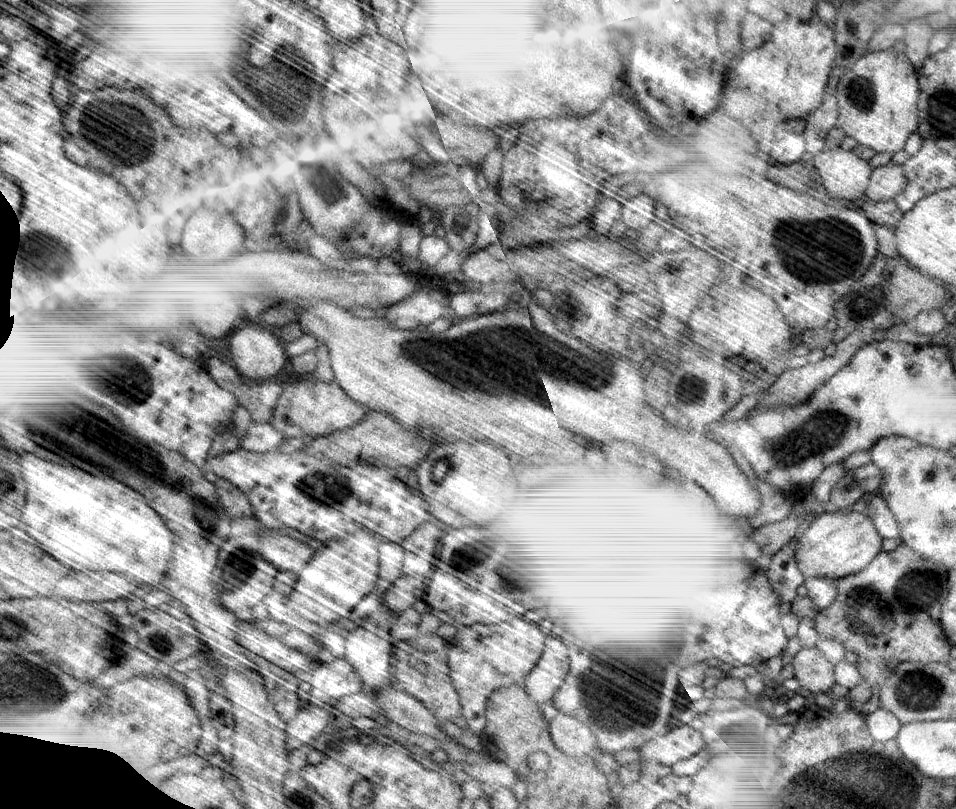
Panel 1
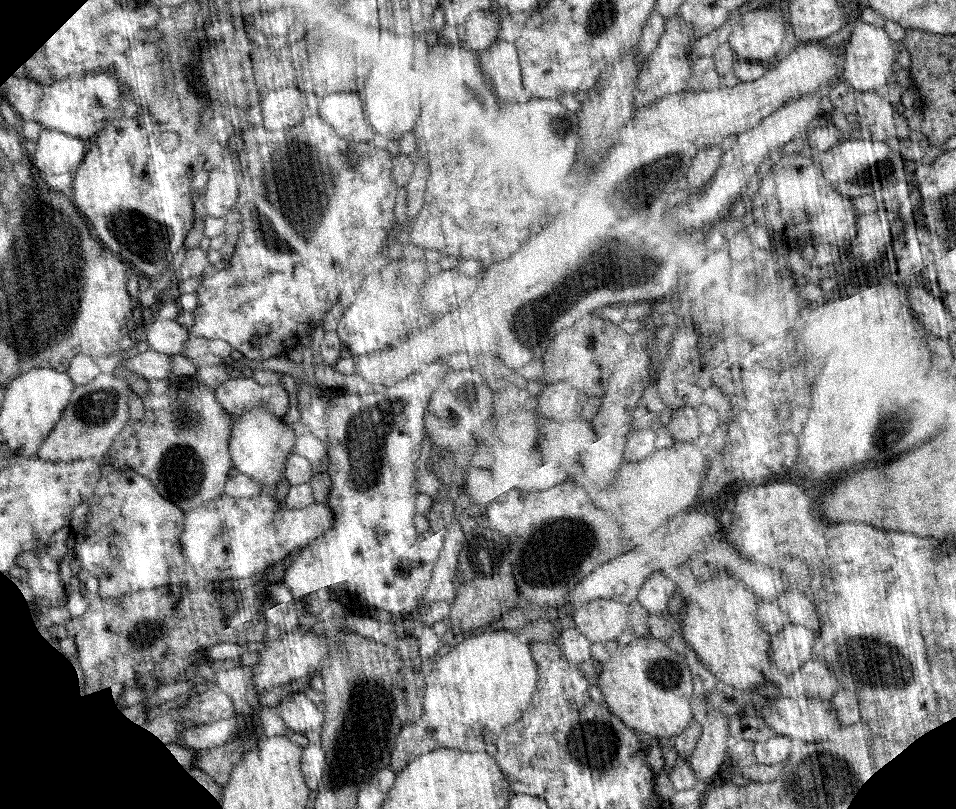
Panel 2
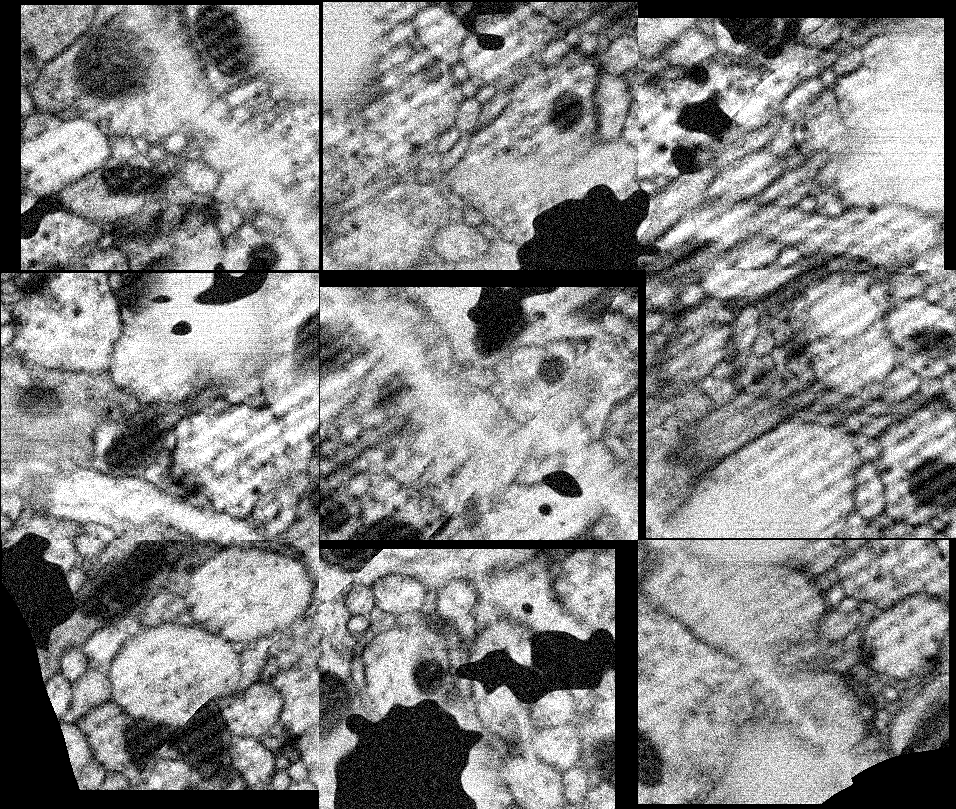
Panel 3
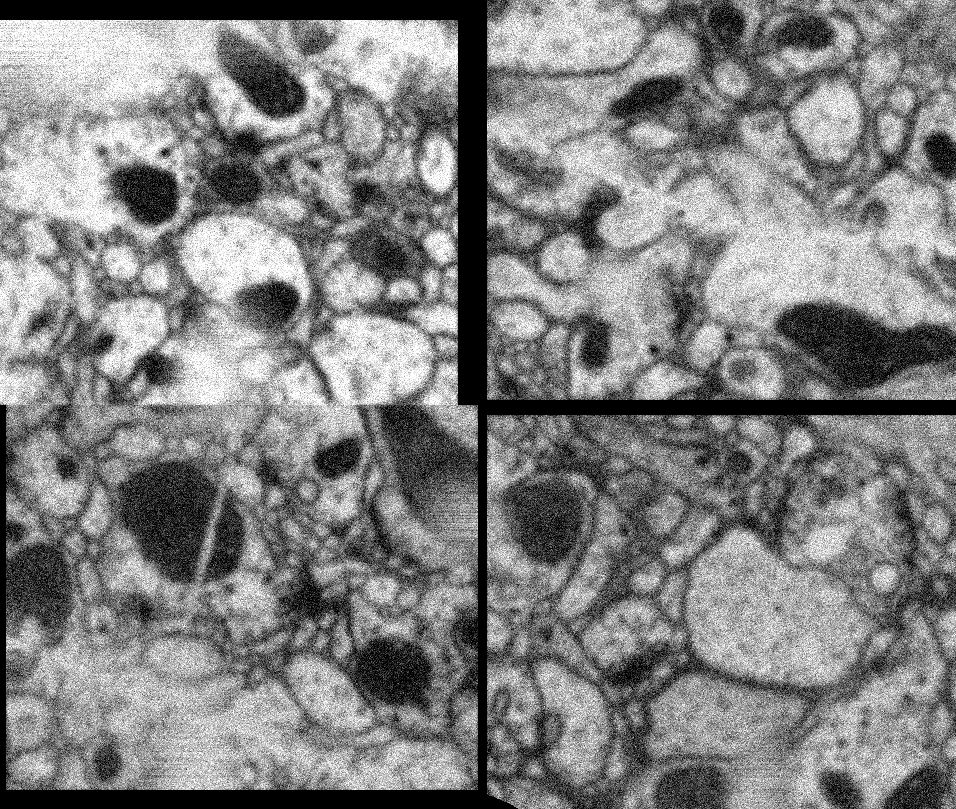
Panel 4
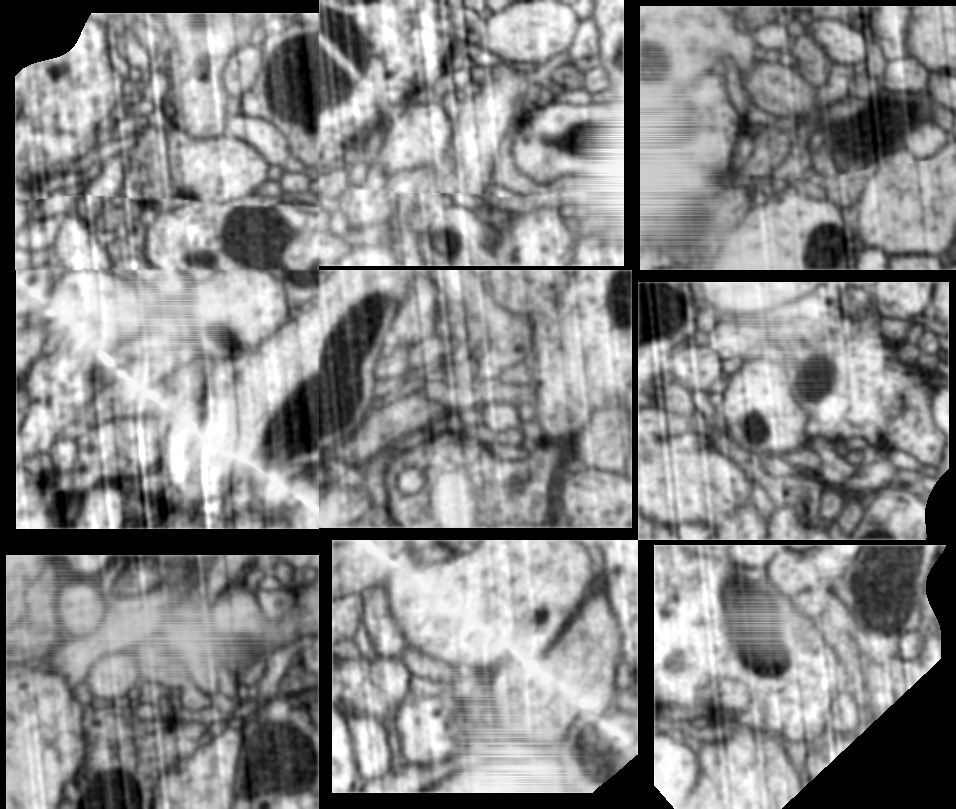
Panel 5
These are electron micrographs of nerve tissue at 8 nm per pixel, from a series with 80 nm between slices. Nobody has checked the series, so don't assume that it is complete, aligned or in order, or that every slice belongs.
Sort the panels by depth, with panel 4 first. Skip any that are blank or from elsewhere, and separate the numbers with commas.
4, 5, 1, 2, 3

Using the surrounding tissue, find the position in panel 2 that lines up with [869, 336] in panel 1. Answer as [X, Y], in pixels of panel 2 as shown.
[451, 551]

